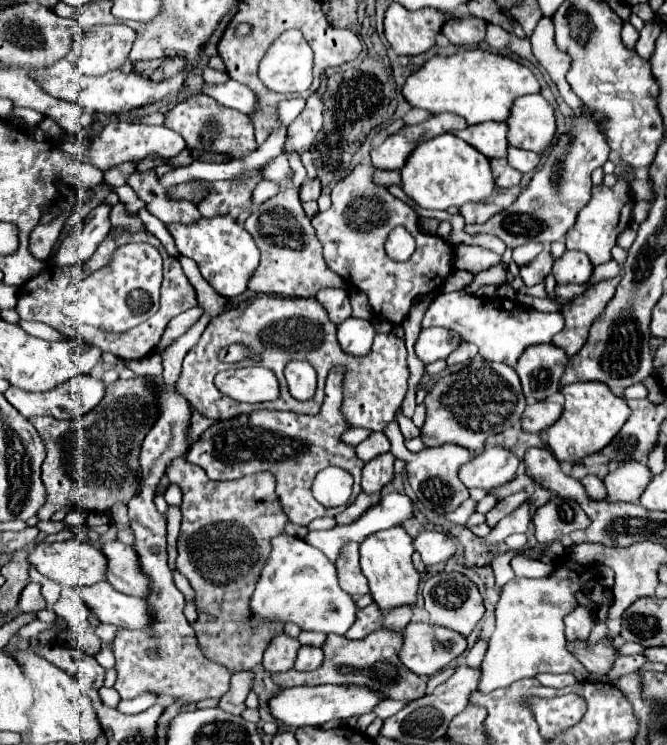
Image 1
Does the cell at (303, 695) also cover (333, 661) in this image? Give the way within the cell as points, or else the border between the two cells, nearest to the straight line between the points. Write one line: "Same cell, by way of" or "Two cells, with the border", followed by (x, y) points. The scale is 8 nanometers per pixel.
Two cells, with the border (281, 689), (298, 686), (314, 687), (323, 686), (326, 684), (346, 686), (358, 685), (369, 688), (371, 689), (371, 691), (376, 691), (384, 699)

